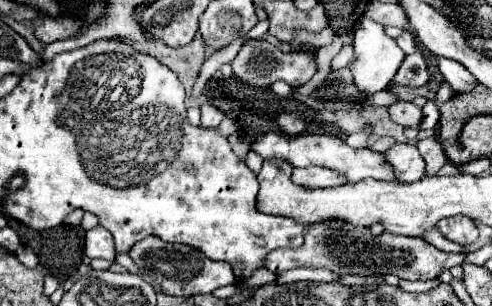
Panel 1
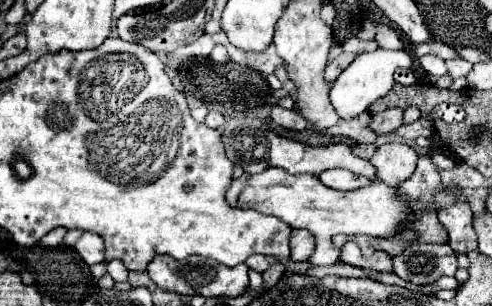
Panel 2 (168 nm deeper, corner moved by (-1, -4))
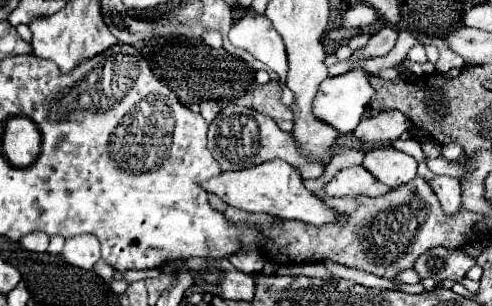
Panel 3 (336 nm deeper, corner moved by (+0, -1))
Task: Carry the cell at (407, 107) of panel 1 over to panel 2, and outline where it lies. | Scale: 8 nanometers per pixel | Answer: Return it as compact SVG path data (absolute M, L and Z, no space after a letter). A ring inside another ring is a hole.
M388 108L384 112L378 112L372 116L372 122L368 124L368 128L374 134L392 134L402 126L402 110L400 108Z

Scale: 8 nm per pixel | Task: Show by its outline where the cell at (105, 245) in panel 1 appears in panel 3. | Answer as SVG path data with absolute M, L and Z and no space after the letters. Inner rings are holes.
M75 235L65 241L65 247L61 251L63 259L67 263L73 263L81 269L91 269L99 259L99 239L93 235Z

